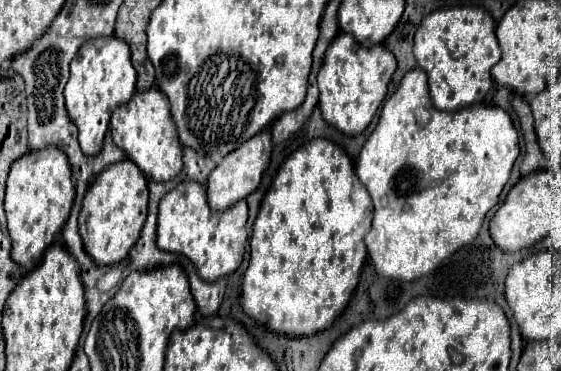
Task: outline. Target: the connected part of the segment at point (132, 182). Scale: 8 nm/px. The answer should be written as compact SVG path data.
M122 160L108 166L102 174L96 176L88 188L78 218L80 236L84 250L98 266L110 266L122 262L130 248L136 244L142 224L148 210L148 178L140 174L140 168L134 162Z

